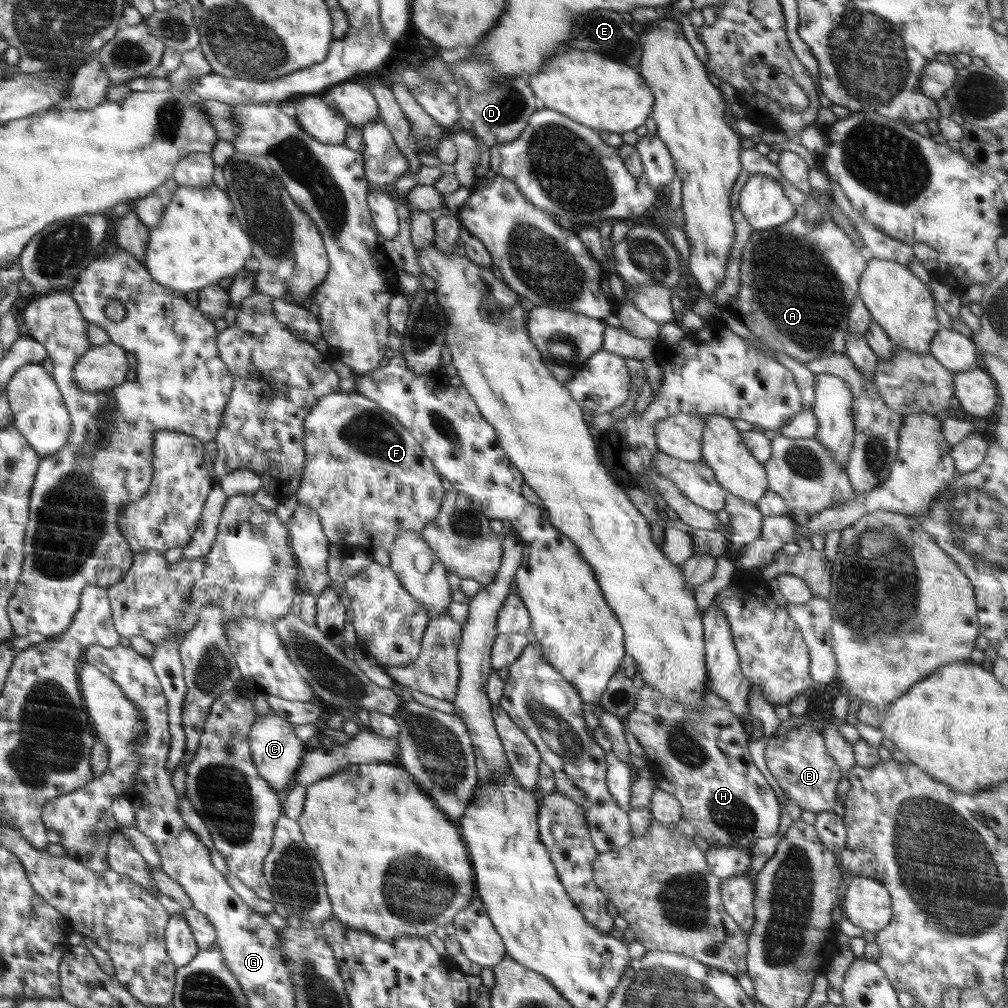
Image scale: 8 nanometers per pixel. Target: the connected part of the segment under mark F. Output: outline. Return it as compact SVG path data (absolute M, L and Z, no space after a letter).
M334 392L328 394L310 410L306 415L304 422L305 429L305 445L306 462L304 464L304 472L302 472L302 480L296 492L298 503L306 504L308 508L312 508L320 515L320 524L322 525L324 534L330 543L336 543L341 547L346 545L361 544L365 549L374 549L376 547L384 547L388 550L392 549L392 543L396 539L398 533L404 531L420 531L426 527L426 524L434 520L439 514L443 495L446 490L442 487L442 476L436 470L433 462L426 456L426 453L417 444L417 441L411 436L411 432L404 429L404 426L397 420L396 415L390 414L384 408L381 408L376 402L366 399L366 396L356 392Z

